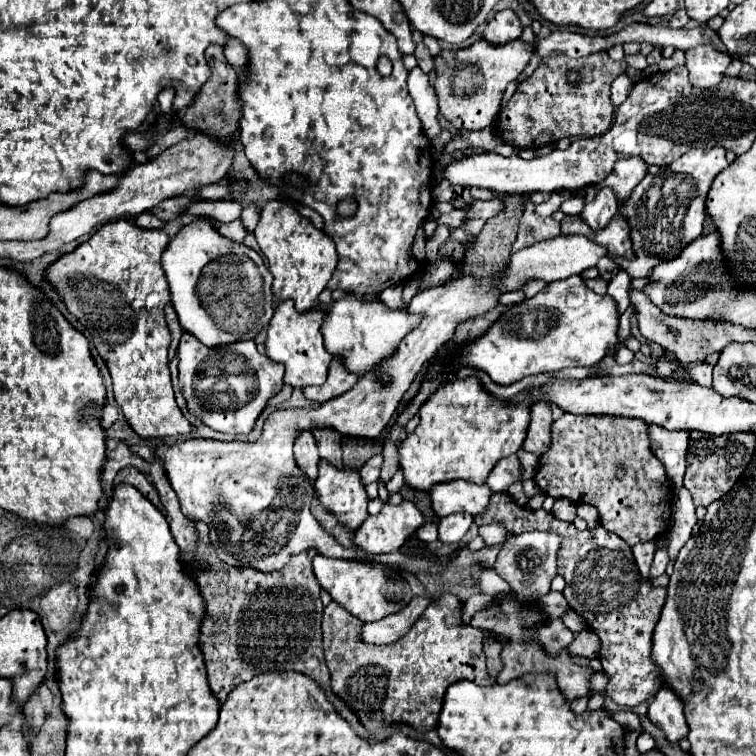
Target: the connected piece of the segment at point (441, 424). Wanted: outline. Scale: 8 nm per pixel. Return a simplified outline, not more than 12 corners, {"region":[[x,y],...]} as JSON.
{"region":[[443,383],[401,443],[405,483],[485,483],[521,449],[531,401]]}

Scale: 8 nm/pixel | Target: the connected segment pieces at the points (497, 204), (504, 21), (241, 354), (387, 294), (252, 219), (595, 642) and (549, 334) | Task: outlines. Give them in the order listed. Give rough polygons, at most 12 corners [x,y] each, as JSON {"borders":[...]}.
{"borders":[[[471,201],[461,209],[467,219],[487,221],[501,211],[501,201]],[[513,9],[495,13],[483,31],[493,45],[515,41],[523,33]],[[183,333],[189,413],[247,435],[283,387],[253,341],[205,347]],[[401,285],[379,293],[379,299],[391,307],[401,307]],[[255,205],[243,209],[241,221],[247,231],[253,231],[261,209]],[[589,627],[575,635],[571,655],[597,657],[601,649],[597,633]],[[581,275],[513,305],[451,361],[499,385],[595,367],[615,299]]]}

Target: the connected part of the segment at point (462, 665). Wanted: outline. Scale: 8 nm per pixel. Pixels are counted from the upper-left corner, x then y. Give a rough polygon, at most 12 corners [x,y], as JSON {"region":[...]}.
{"region":[[441,597],[393,645],[323,611],[331,687],[369,733],[437,727],[451,683],[495,683],[485,631]]}

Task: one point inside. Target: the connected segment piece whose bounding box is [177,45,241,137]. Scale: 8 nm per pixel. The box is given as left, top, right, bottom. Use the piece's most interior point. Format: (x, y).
(214, 110)

